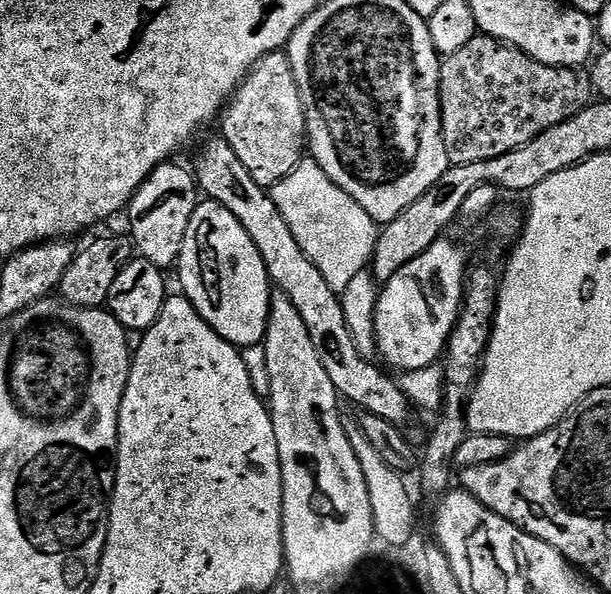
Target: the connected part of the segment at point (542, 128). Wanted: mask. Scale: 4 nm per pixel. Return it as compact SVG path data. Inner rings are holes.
M476 33L473 41L439 64L441 133L452 167L505 157L505 153L529 145L553 125L581 113L592 102L590 70L543 65L491 35Z

